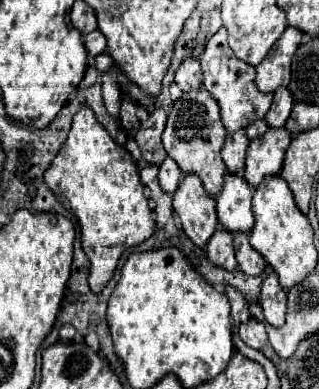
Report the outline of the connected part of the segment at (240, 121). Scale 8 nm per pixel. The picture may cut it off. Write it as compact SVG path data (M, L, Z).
M221 27L205 45L205 53L201 55L201 67L203 67L203 87L211 93L211 97L221 107L221 121L229 133L237 129L245 129L249 123L263 119L269 111L269 105L273 101L273 95L265 95L257 91L255 85L255 67L249 67L249 63L241 63L241 59L235 59L233 51L229 51L227 43L227 31Z

